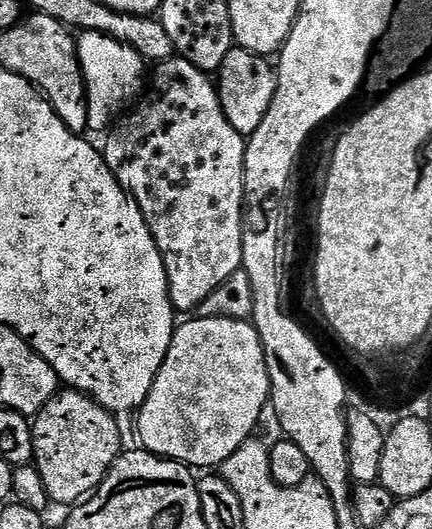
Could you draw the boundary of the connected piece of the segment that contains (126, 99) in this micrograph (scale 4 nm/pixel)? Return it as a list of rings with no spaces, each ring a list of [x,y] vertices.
[[[84,30],[78,35],[76,54],[87,88],[87,107],[89,108],[87,130],[90,133],[106,133],[142,95],[145,86],[146,61],[133,47],[101,31],[93,30]]]

